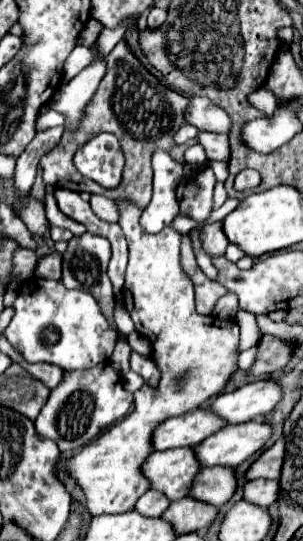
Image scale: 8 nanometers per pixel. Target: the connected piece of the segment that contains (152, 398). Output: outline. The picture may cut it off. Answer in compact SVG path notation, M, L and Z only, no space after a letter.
M126 201L116 203L120 207L118 223L130 249L122 289L124 304L136 331L142 335L146 331L154 345L152 359L160 367L160 383L158 387L144 383L134 393L134 411L72 457L68 469L86 493L86 509L90 515L114 515L134 509L138 497L150 489L148 479L142 477L142 465L152 453L152 431L156 423L194 411L210 397L220 395L238 369L240 355L240 327L232 319L218 321L210 315L196 313L194 285L180 265L180 235L170 227L164 227L156 235L146 235L138 223L142 209Z

